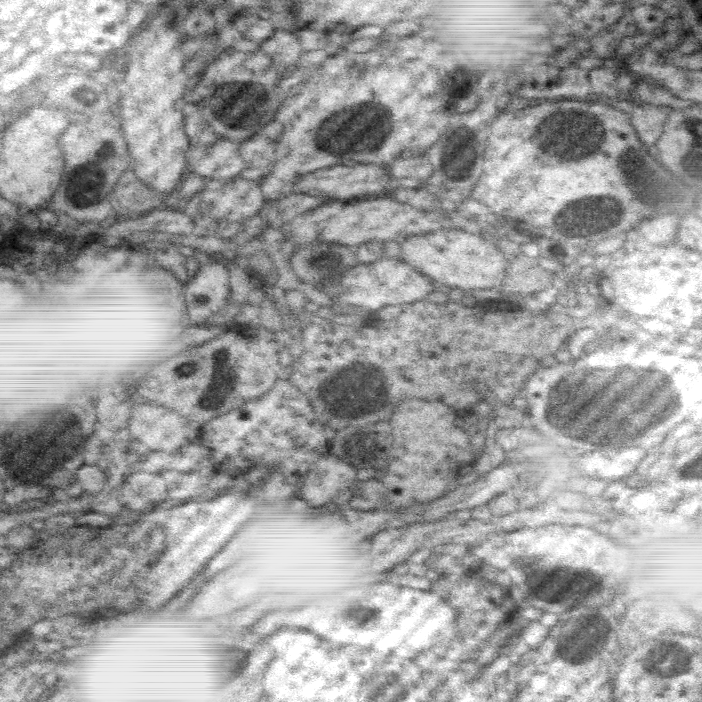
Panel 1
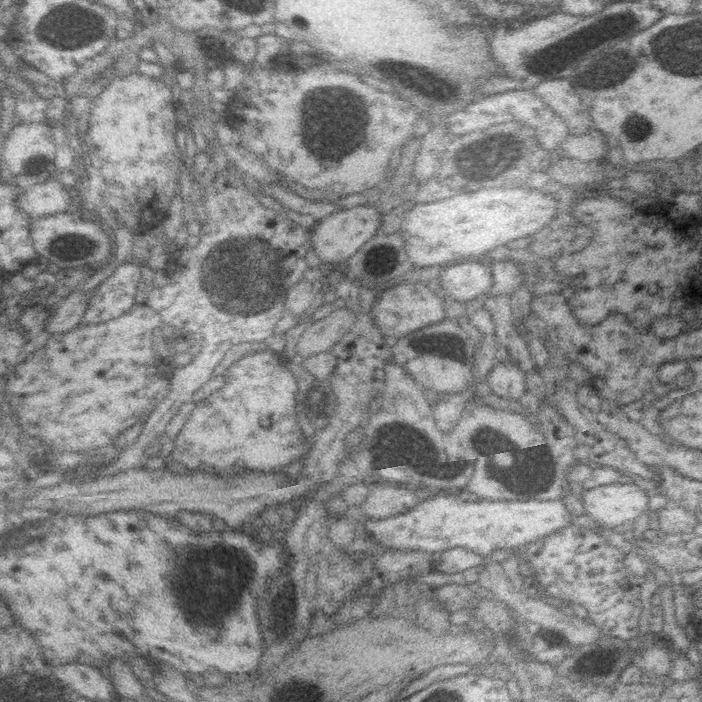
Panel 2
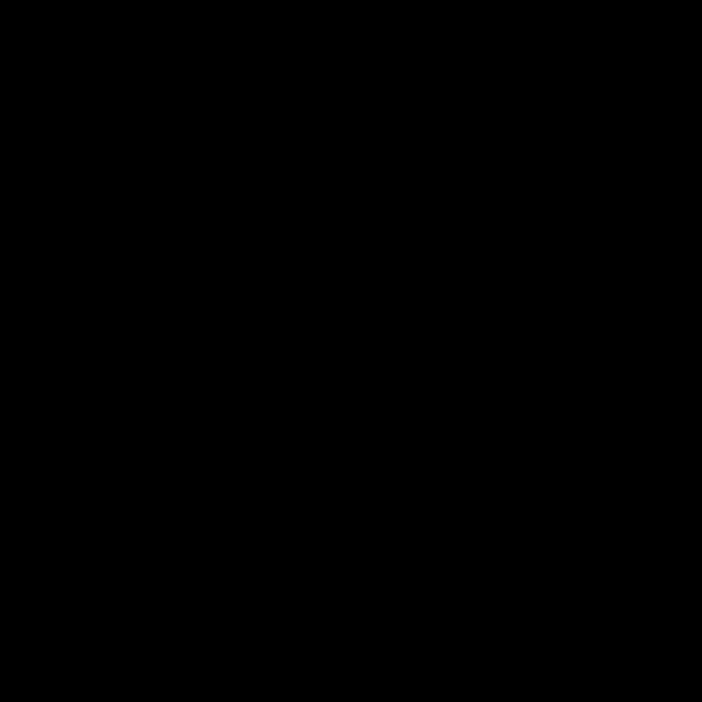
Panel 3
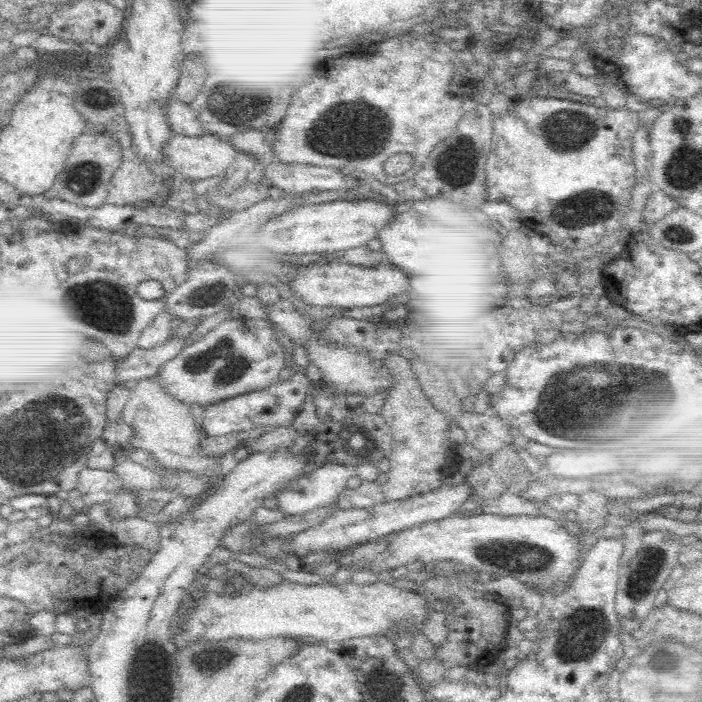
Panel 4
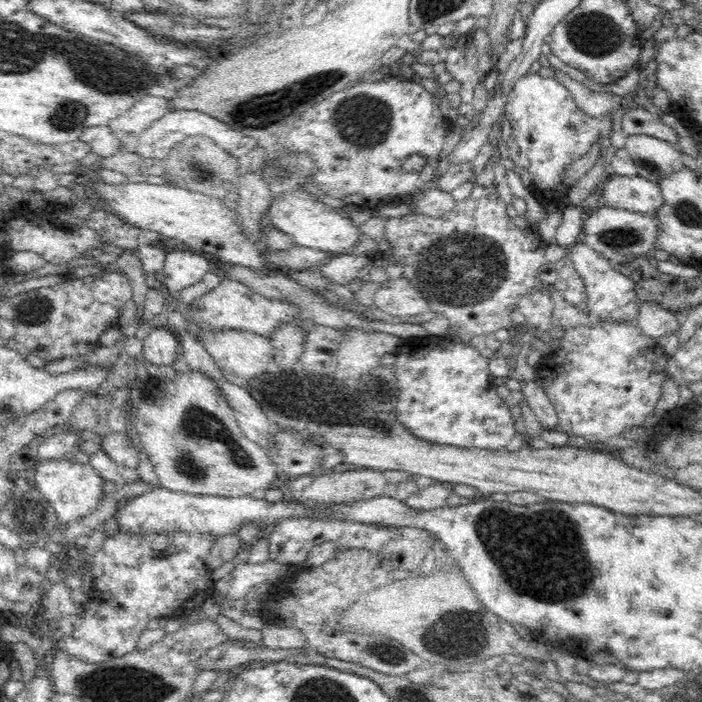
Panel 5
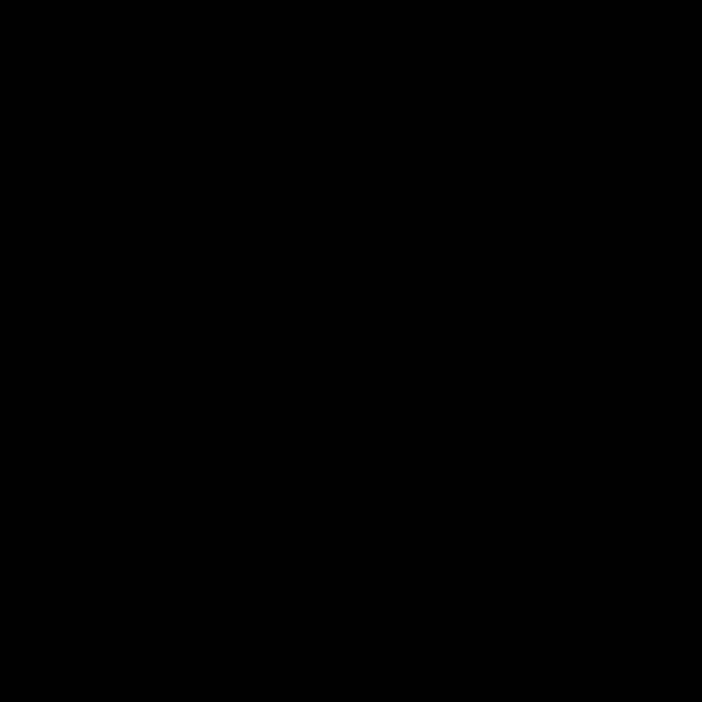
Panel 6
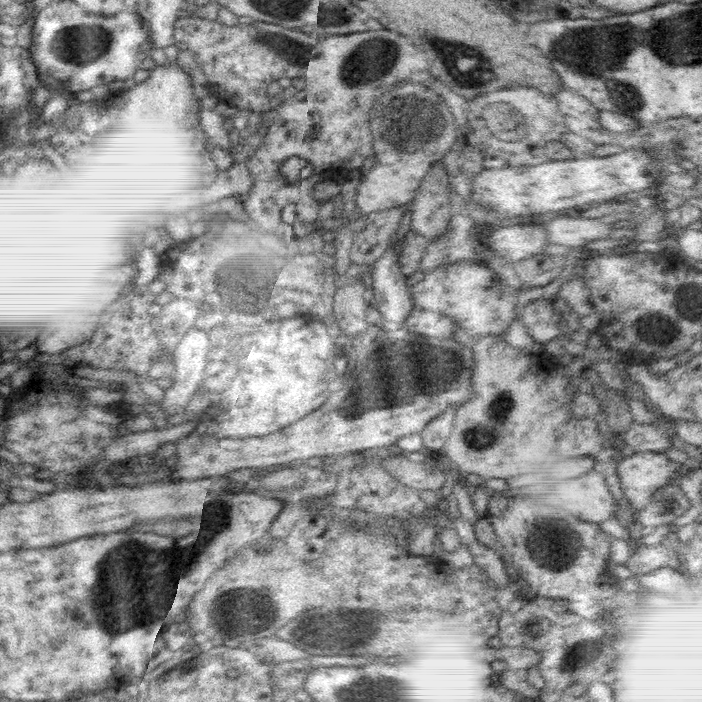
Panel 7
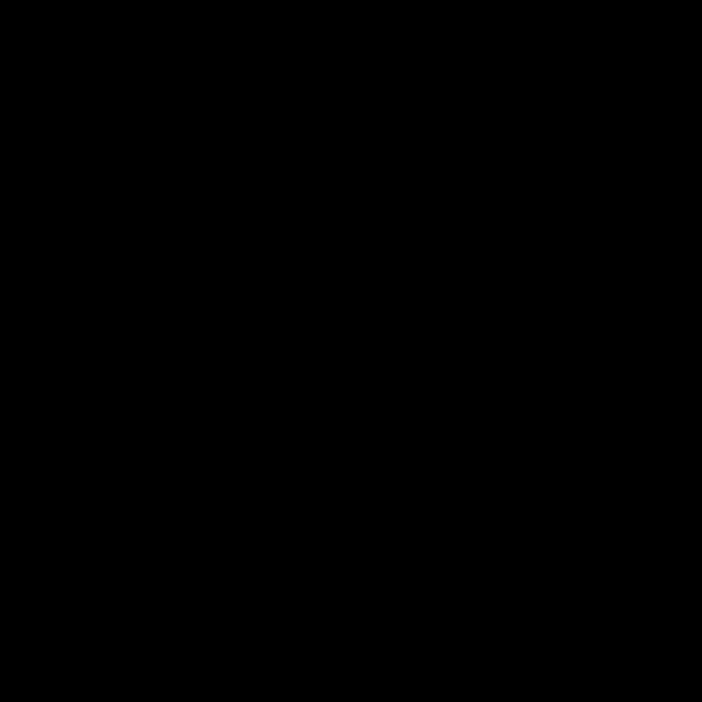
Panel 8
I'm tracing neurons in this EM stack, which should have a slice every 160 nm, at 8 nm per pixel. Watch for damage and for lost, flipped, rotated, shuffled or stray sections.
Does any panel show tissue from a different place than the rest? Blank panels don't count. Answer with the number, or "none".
none

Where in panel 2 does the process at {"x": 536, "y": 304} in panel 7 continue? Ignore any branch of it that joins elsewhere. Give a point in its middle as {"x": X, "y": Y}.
{"x": 507, "y": 381}

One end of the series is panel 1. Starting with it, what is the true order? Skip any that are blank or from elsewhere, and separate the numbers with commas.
1, 4, 2, 5, 7

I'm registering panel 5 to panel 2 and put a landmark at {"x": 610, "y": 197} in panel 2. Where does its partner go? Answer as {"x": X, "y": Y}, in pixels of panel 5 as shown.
{"x": 85, "y": 188}

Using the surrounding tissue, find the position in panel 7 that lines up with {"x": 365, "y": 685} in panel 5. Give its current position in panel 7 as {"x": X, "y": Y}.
{"x": 344, "y": 671}

